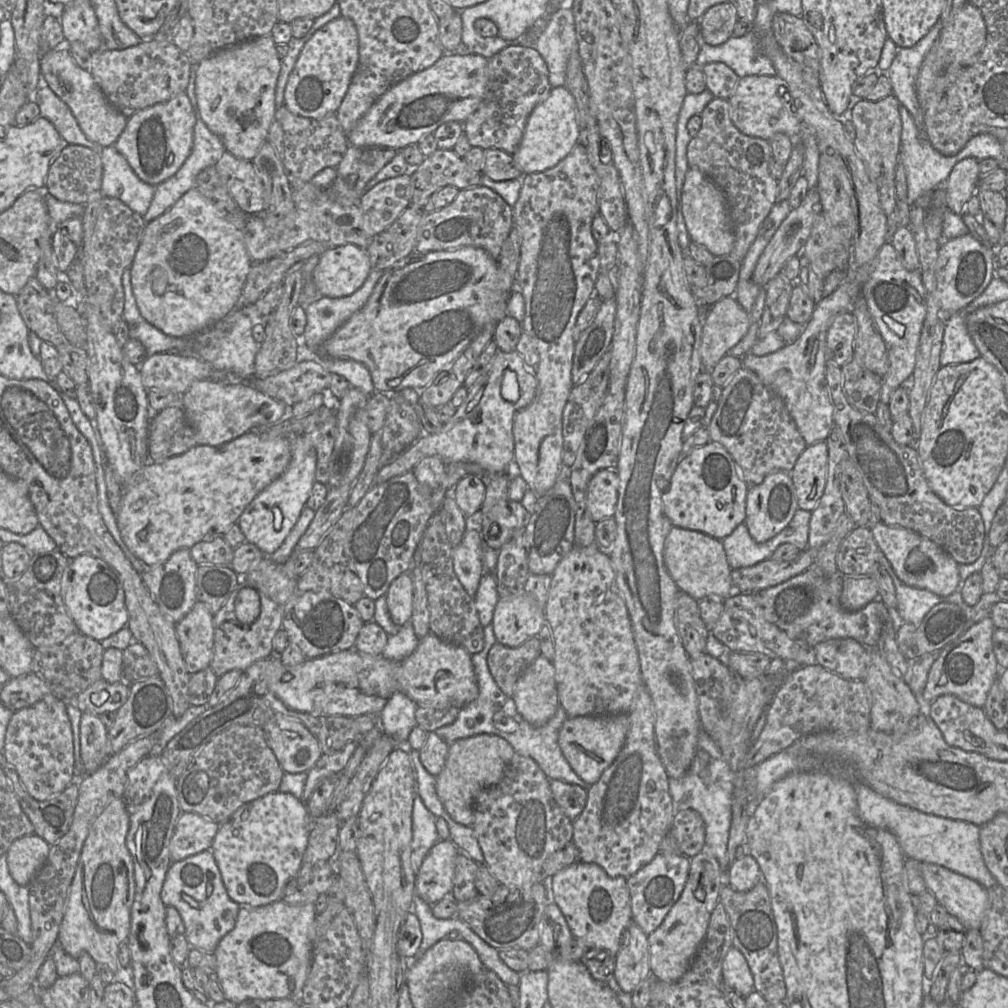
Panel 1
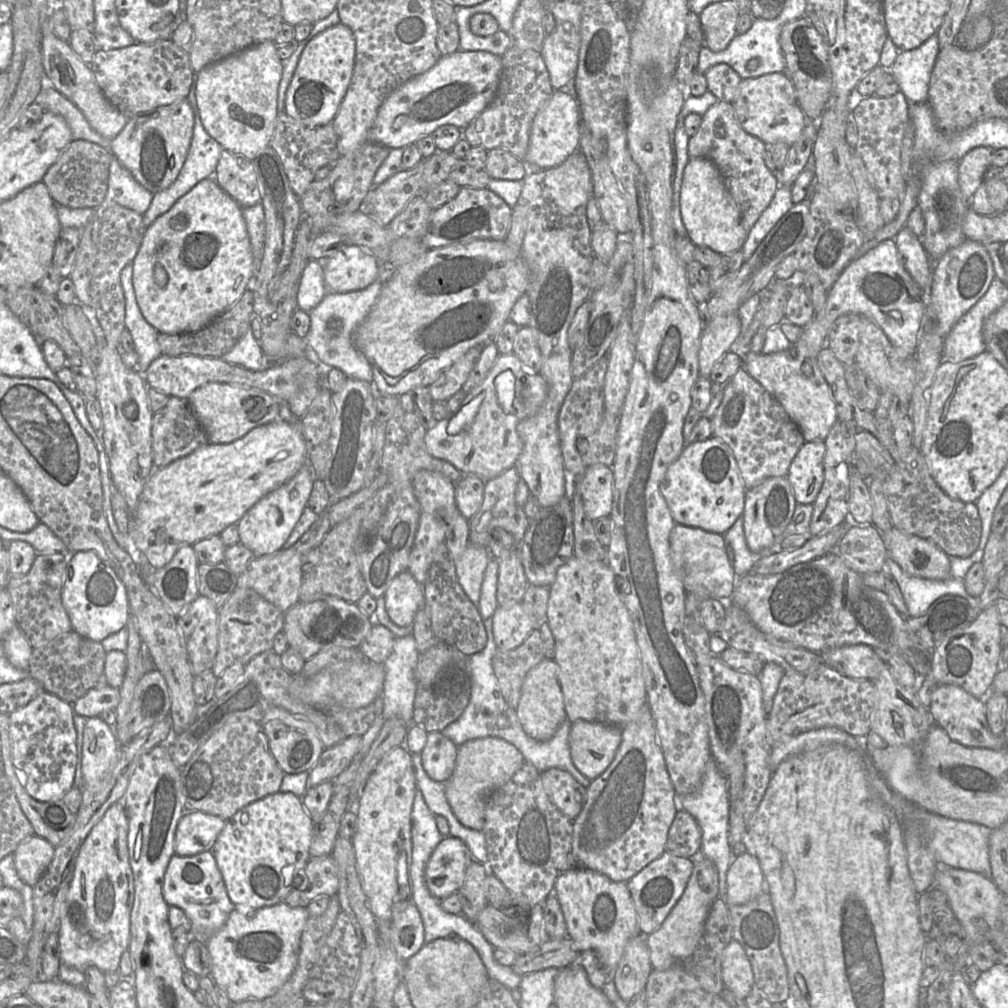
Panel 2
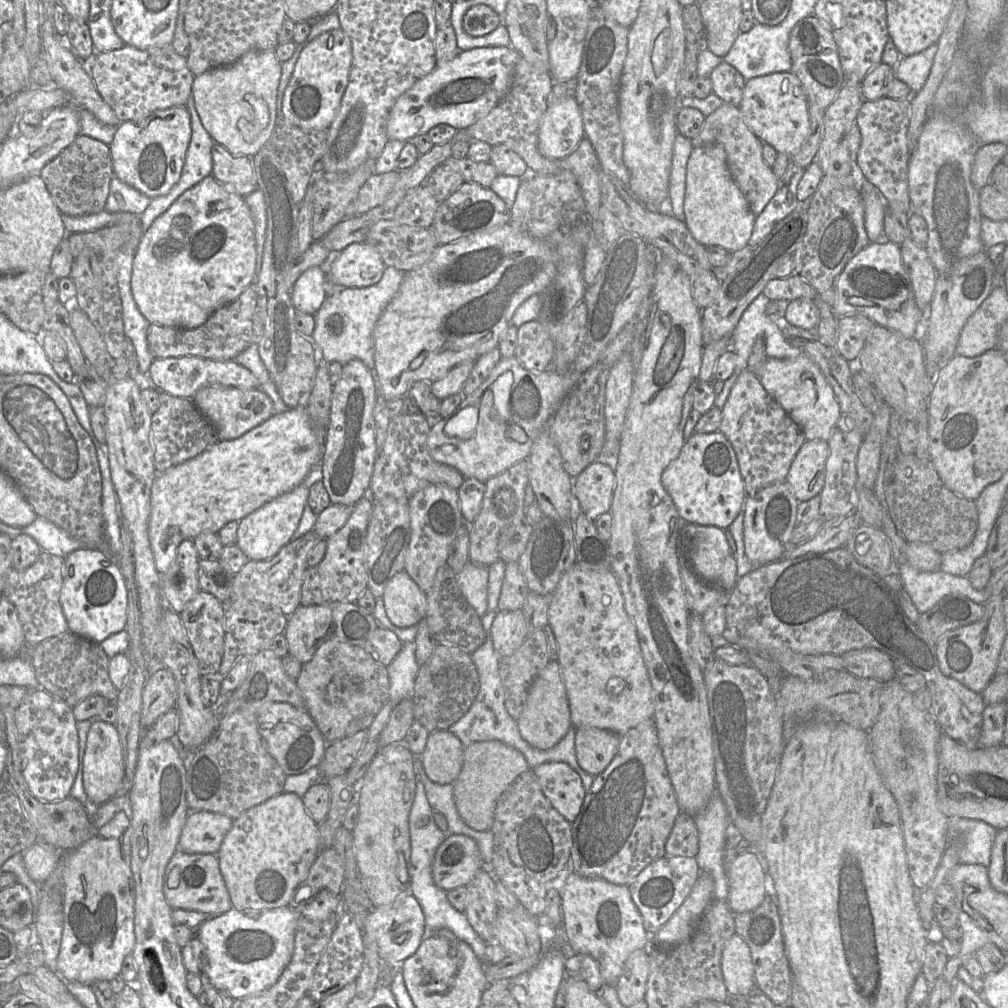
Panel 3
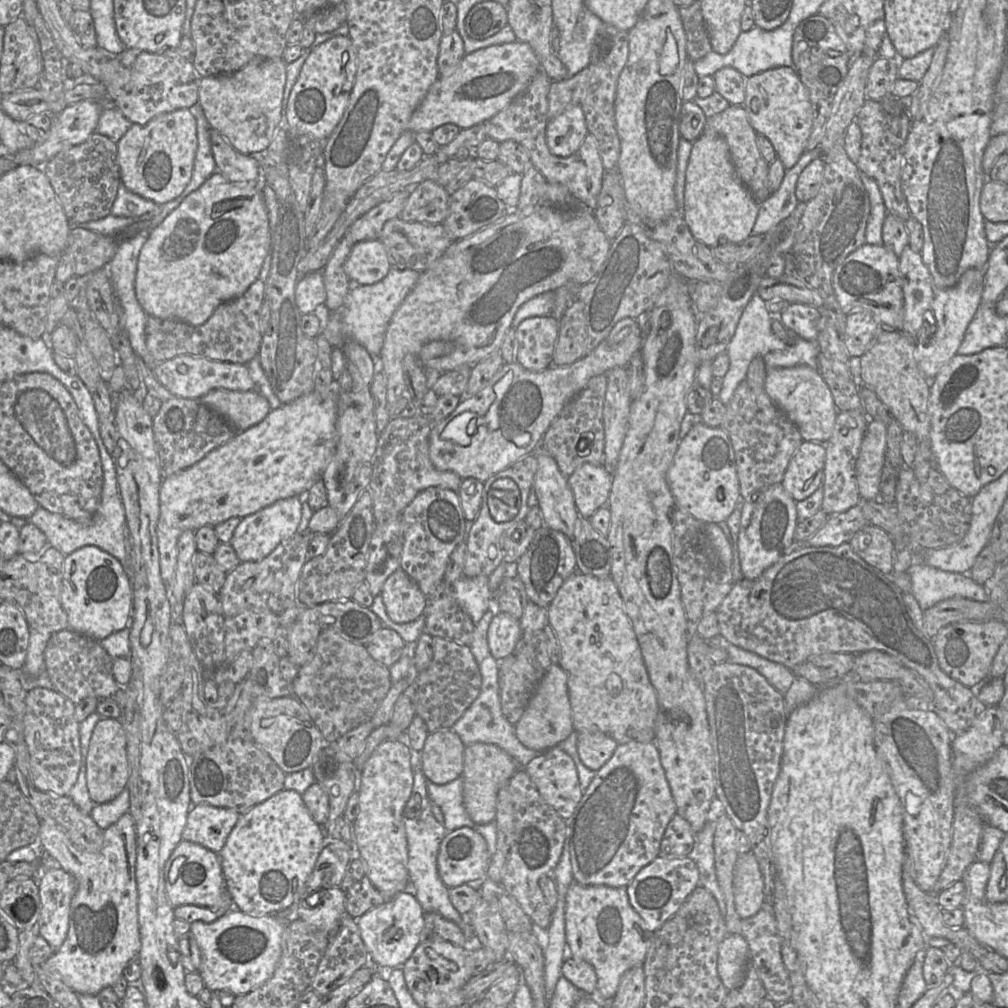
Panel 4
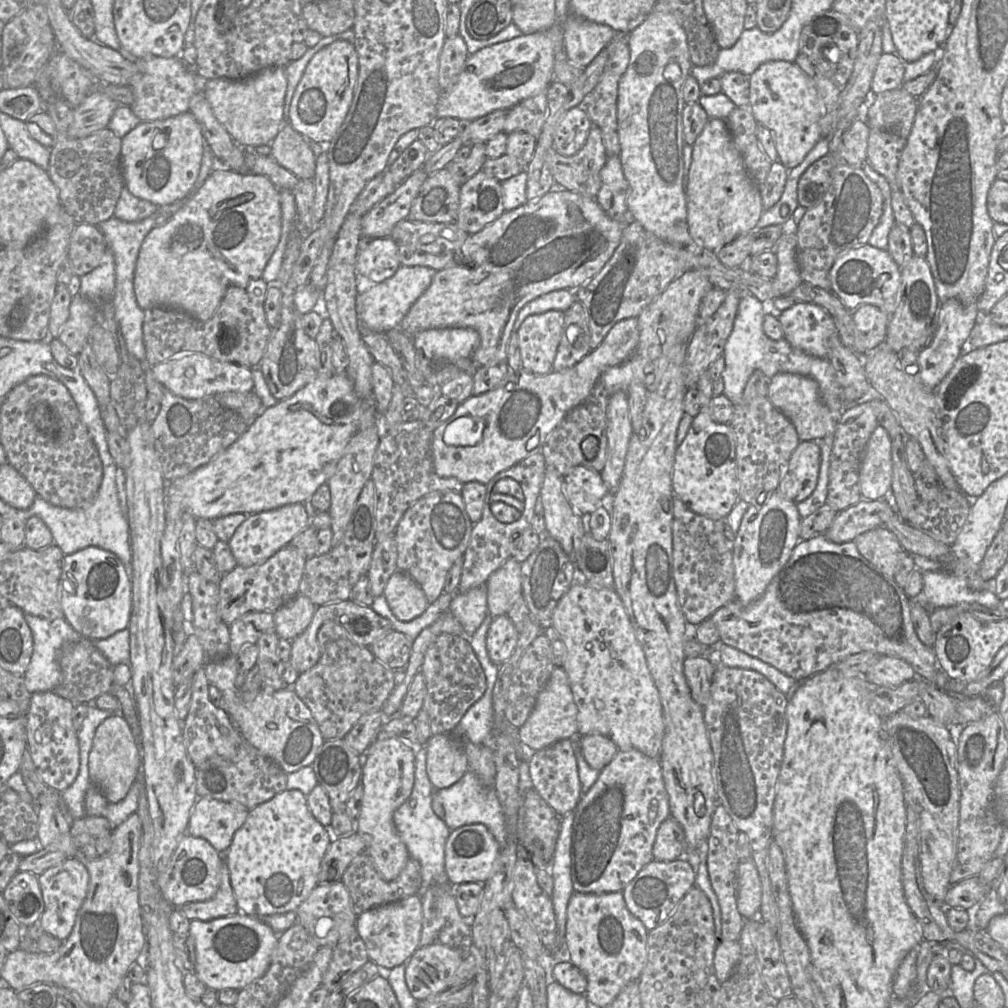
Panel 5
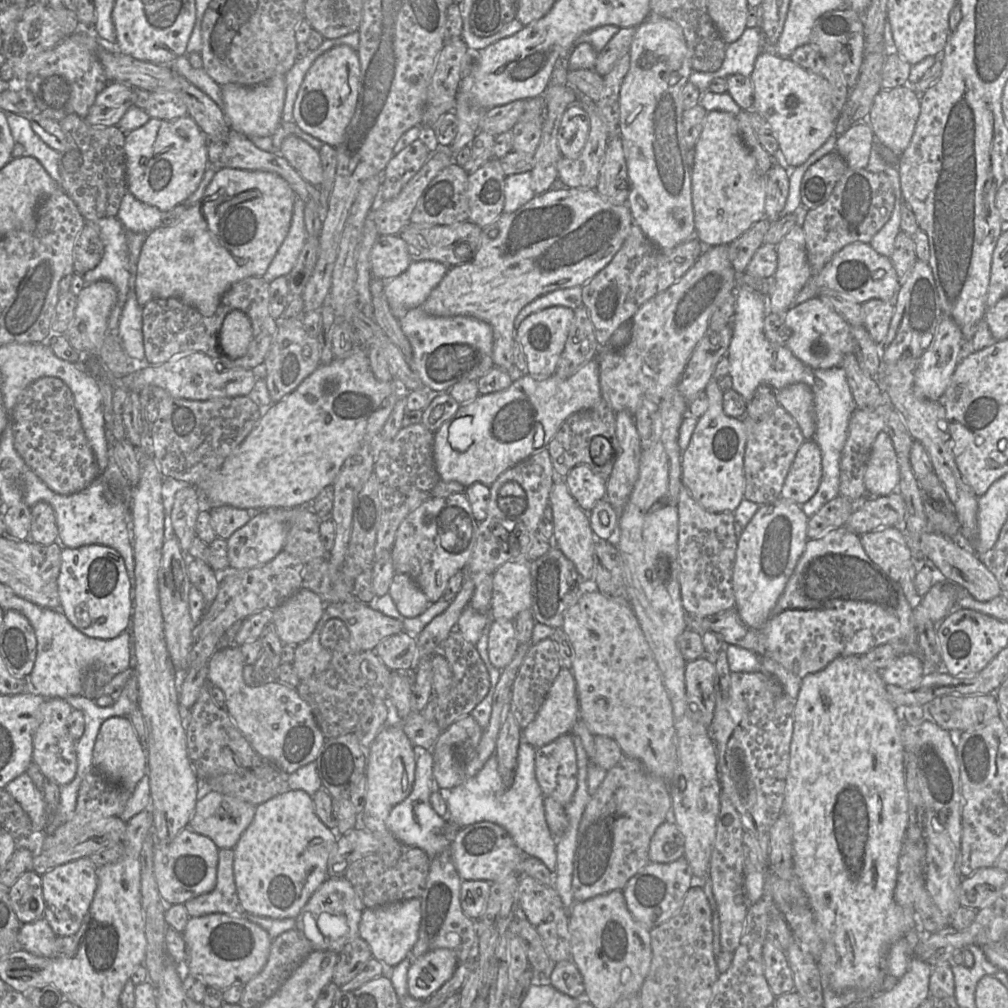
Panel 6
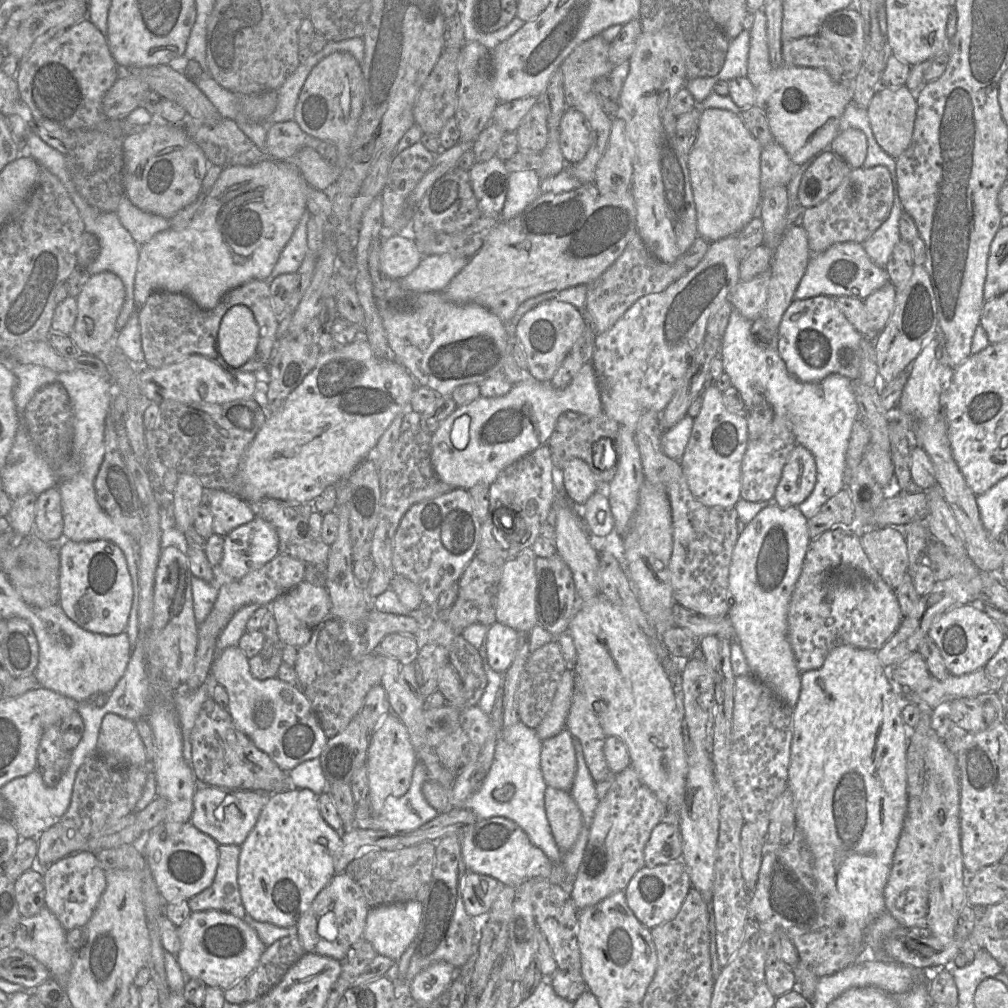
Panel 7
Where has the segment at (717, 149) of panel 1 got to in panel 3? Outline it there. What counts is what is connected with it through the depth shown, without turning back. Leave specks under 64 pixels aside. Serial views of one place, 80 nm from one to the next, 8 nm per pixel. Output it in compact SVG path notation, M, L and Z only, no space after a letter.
M723 103L705 117L702 129L691 142L693 148L714 143L724 147L732 179L747 200L750 210L758 216L777 192L780 180L763 160L763 143L745 124L739 106Z

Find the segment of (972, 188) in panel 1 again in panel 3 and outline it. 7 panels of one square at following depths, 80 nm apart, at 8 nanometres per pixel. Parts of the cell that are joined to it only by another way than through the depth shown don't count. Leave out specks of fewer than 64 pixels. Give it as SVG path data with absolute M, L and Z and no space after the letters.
M989 143L978 148L971 171L971 181L980 190L989 183L994 167L999 164L1007 150L1003 143Z

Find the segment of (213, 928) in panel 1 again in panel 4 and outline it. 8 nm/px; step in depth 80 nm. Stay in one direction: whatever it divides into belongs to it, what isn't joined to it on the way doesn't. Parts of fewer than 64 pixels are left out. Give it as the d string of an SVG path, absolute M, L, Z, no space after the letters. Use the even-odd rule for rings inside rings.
M182 839L165 865L164 879L168 900L174 908L183 905L213 908L223 902L226 886L219 854L199 844ZM175 861L178 861L178 879L175 883L170 883L169 873Z

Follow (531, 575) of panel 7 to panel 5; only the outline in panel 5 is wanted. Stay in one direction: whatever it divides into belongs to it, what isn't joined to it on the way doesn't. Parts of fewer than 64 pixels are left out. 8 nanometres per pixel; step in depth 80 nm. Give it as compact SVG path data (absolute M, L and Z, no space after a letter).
M509 558L496 570L486 583L488 612L494 618L506 615L515 599L522 594L521 563Z

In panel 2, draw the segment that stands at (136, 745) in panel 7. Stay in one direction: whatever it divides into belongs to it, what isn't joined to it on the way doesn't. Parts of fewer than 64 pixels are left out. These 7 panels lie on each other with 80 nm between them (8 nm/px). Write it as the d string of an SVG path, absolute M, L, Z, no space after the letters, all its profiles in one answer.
M100 717L86 719L82 743L82 776L87 786L96 783L115 766L119 744L113 727Z

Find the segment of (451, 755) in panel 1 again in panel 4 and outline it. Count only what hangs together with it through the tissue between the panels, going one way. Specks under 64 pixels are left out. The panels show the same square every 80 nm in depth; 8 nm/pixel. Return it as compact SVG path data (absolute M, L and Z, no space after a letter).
M475 743L466 746L461 775L463 801L468 815L476 824L488 824L496 820L498 792L518 769L518 764L506 752L493 744Z

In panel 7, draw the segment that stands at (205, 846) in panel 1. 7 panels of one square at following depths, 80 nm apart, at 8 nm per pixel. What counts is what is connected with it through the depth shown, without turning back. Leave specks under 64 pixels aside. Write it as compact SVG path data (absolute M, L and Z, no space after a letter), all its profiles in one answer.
M219 787L196 790L190 822L198 830L212 837L219 845L241 846L256 824L270 795L267 792L230 790Z

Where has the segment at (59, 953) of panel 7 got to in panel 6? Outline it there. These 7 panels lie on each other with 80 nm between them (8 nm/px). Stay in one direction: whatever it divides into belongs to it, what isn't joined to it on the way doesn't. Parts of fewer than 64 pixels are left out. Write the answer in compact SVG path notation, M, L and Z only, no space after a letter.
M45 918L22 924L17 936L17 944L25 951L41 957L55 955L56 935Z

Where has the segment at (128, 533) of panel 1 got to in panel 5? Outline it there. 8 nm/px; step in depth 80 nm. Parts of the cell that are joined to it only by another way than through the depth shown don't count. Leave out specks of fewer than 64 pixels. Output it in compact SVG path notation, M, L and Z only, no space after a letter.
M334 373L331 377L317 376L291 397L278 401L270 408L263 408L260 415L233 444L205 465L183 477L165 480L166 525L161 539L160 584L163 588L164 616L169 620L169 628L175 643L175 654L190 633L181 609L181 600L187 592L187 576L183 572L178 550L183 512L191 513L196 519L214 520L229 514L251 515L310 500L318 487L327 483L334 474L347 444L359 428L360 417L361 402L346 373Z

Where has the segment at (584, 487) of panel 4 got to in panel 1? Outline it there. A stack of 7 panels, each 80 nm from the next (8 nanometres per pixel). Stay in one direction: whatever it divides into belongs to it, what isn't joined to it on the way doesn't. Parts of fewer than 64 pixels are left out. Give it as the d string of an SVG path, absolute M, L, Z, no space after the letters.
M613 469L600 470L589 481L586 508L595 524L613 518L618 499L618 485L618 475Z

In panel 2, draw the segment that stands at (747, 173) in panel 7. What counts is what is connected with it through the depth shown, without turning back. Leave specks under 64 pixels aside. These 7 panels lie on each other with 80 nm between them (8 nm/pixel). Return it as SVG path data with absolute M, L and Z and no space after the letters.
M691 158L688 161L680 191L680 207L687 236L696 247L707 247L719 254L742 249L748 233L741 223L739 207L710 159Z

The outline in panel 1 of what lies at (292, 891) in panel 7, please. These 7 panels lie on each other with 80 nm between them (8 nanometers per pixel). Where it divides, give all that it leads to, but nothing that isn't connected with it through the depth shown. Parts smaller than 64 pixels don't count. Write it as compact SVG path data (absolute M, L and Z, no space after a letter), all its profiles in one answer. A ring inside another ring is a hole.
M278 790L275 792L270 792L264 796L243 804L225 822L221 823L214 837L211 846L211 852L219 868L223 884L229 897L240 906L250 905L252 907L259 907L280 900L286 884L290 879L294 878L298 874L303 864L303 856L308 844L309 832L312 821L313 820L309 815L306 804L301 799L296 798L293 794L289 792L280 792ZM239 885L243 886L244 892L242 894L238 892L237 887Z

